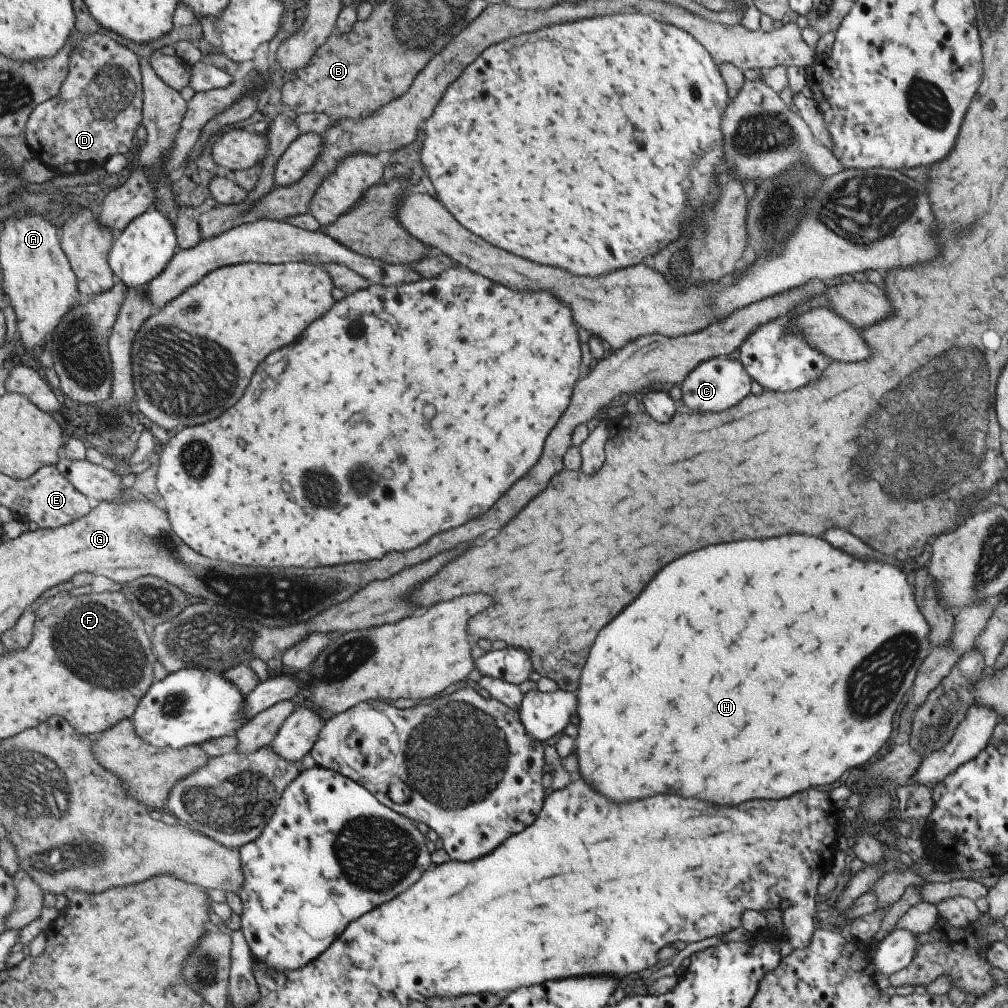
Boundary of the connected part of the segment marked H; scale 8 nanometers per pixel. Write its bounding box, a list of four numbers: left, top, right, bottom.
[574,534,933,804]

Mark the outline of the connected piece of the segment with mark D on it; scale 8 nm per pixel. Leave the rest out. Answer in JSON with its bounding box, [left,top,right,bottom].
[22,32,142,175]

